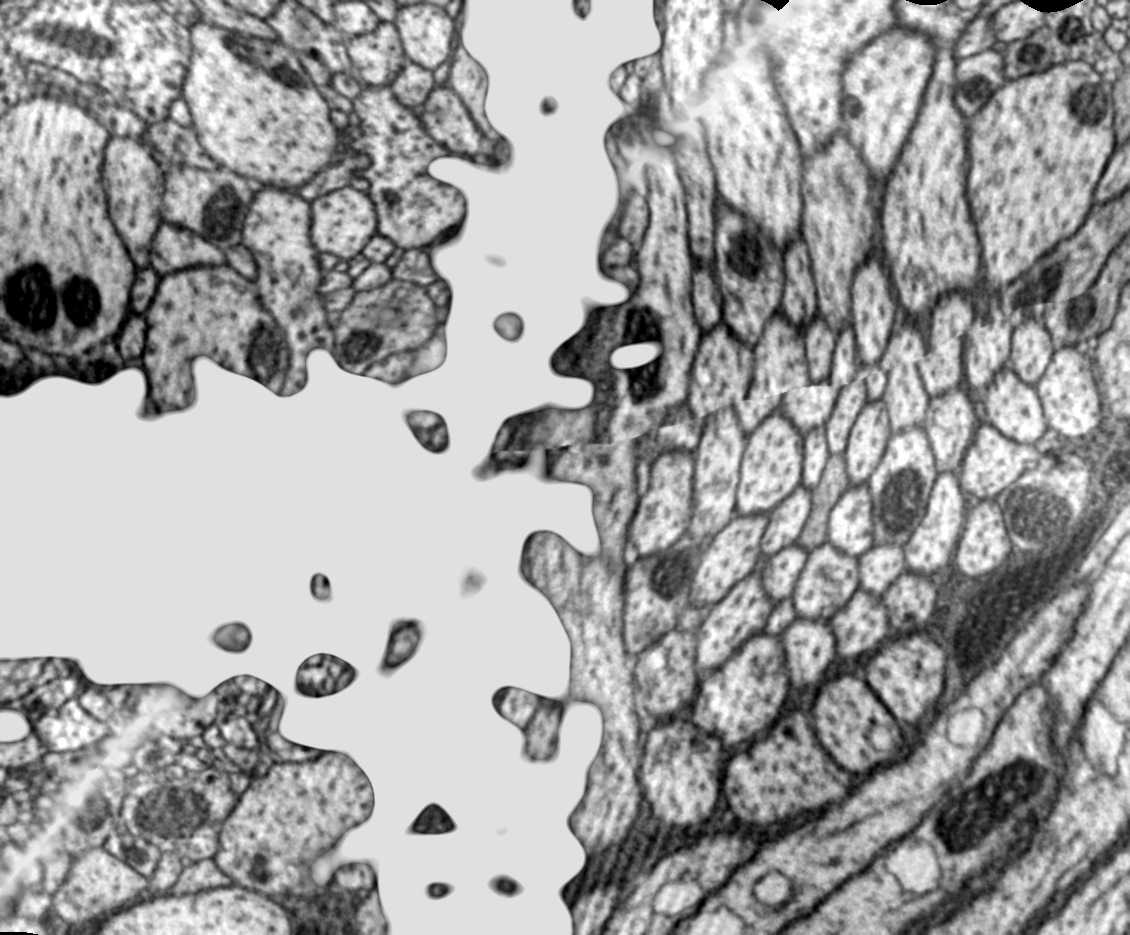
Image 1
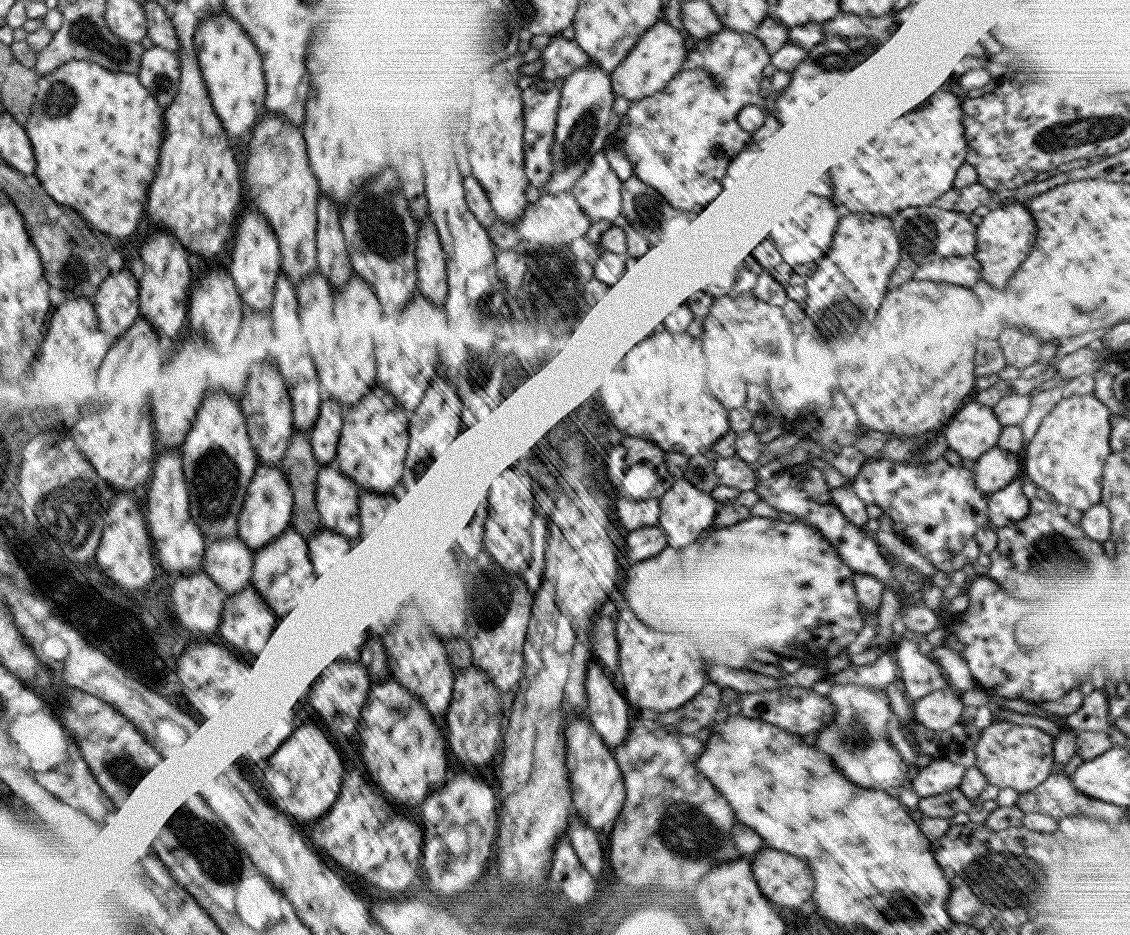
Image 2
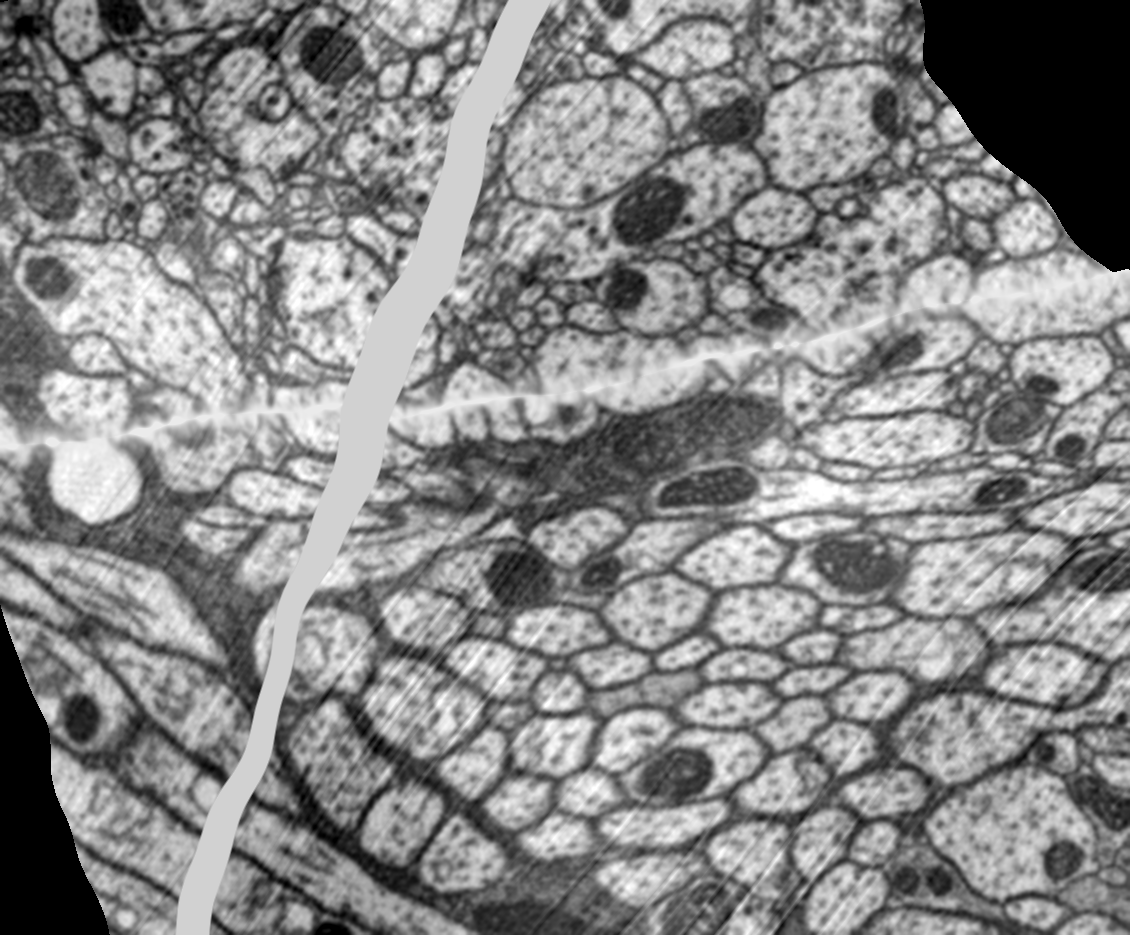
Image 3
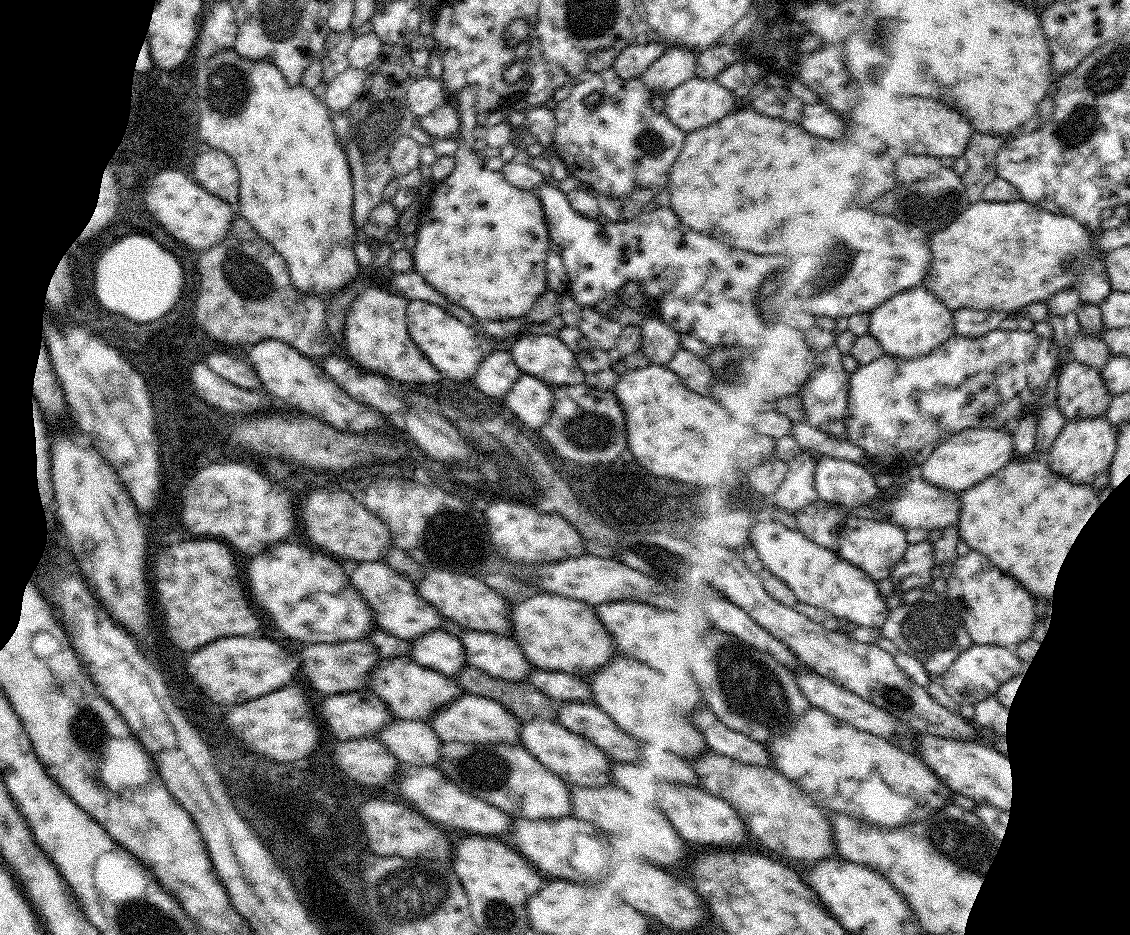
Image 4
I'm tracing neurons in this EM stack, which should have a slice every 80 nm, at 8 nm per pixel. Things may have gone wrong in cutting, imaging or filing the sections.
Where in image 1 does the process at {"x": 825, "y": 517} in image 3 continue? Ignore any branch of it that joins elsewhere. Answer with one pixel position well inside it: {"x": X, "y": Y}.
{"x": 705, "y": 298}

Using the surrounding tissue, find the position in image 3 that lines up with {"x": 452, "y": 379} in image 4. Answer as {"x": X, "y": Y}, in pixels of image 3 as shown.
{"x": 442, "y": 449}

